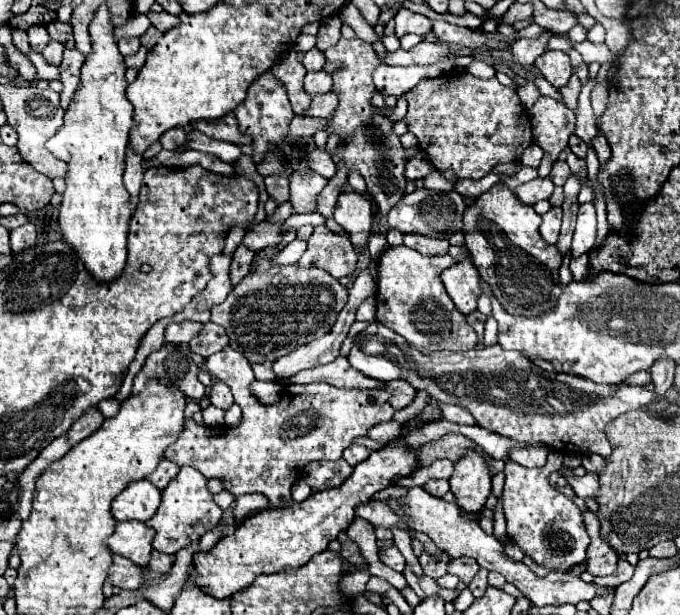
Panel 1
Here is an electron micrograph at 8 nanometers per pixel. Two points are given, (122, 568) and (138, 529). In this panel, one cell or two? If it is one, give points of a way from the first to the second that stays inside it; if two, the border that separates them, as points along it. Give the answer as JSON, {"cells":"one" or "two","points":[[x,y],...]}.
{"cells":"two","points":[[114,554],[122,555],[123,557],[126,557],[127,559],[133,561],[133,563],[136,563],[137,565],[141,565],[141,567],[146,568]]}

